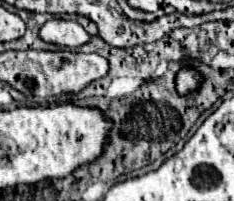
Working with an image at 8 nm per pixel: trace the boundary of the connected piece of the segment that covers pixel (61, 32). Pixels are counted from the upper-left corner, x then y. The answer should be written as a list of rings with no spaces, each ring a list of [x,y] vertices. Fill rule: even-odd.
[[[62,18],[48,20],[40,28],[40,38],[44,42],[66,46],[66,48],[80,48],[92,40],[90,34],[78,22],[68,22]]]

